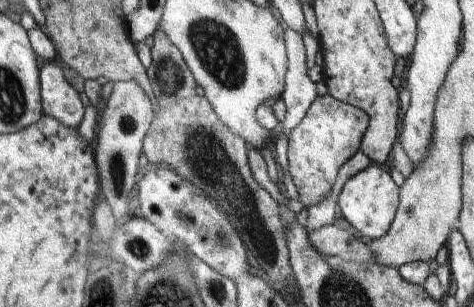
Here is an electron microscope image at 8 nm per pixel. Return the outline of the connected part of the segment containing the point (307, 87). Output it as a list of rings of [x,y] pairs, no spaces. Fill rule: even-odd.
[[[289,28],[284,31],[288,68],[286,87],[280,99],[285,102],[287,114],[280,122],[276,135],[293,130],[305,118],[311,103],[317,98],[317,86],[308,77],[307,54],[301,34]]]

